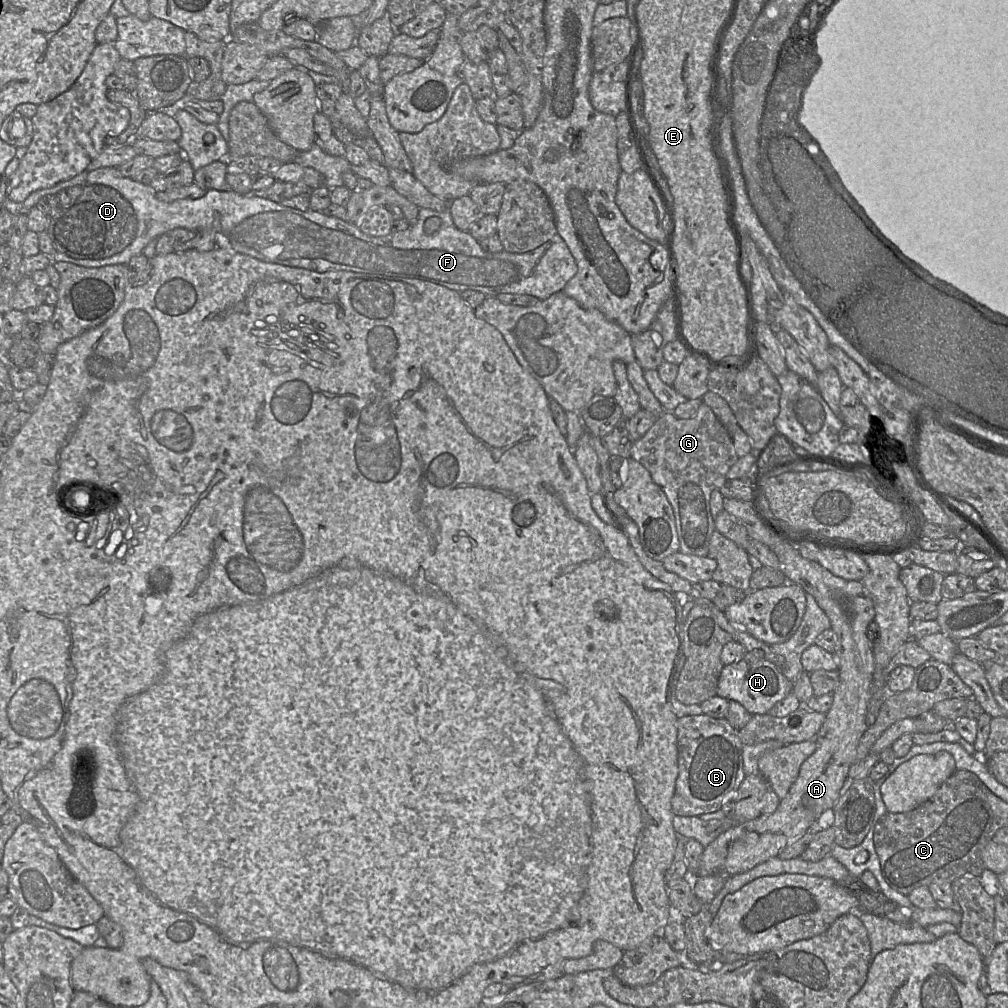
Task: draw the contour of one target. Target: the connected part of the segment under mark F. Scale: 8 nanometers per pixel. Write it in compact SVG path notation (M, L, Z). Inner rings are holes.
M103 167L90 171L87 184L104 184L118 190L133 206L138 219L138 233L134 241L121 253L109 258L91 260L76 259L66 254L56 252L52 262L69 262L88 268L98 268L113 264L125 264L132 257L143 252L145 247L161 235L174 229L187 229L198 232L211 232L214 235L216 248L228 252L249 255L257 260L280 264L288 267L303 268L319 273L327 271L351 271L365 274L380 274L382 276L403 276L435 283L461 293L465 290L475 290L486 297L496 297L502 293L527 294L539 300L545 300L552 294L562 291L566 283L577 273L577 264L567 244L558 233L540 247L525 253L510 253L501 251L491 253L484 251L469 231L459 230L452 219L449 209L438 212L420 208L417 220L404 231L391 232L386 236L370 236L363 233L356 224L342 219L327 216L313 210L301 211L284 206L268 199L249 194L242 195L232 190L208 190L199 199L180 199L173 202L163 202L157 198L157 192L150 186L124 177L116 167ZM430 217L441 219L441 227L434 234L426 234L425 222Z

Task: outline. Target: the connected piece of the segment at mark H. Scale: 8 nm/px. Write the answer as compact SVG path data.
M760 651L746 652L741 660L723 667L717 695L741 704L751 715L767 714L779 701L792 692L793 684L778 667L764 660Z

